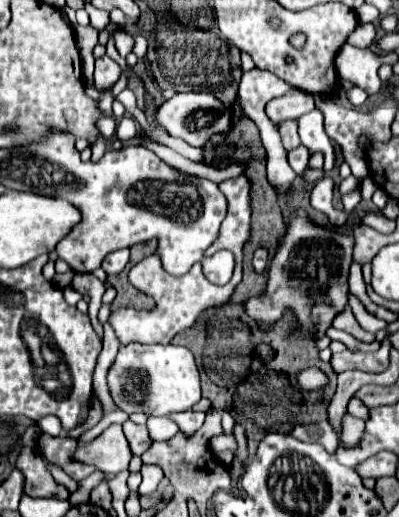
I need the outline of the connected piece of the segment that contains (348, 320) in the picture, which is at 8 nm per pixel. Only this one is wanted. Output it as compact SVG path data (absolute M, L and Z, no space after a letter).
M345 309L343 315L335 317L333 327L335 327L335 329L341 329L341 331L345 331L345 333L351 333L351 335L353 335L355 339L359 339L359 341L365 341L365 343L375 341L375 335L373 335L373 333L367 333L367 331L363 331L363 329L359 327L359 323L357 323L357 319L355 319L355 315L353 315L351 309Z

